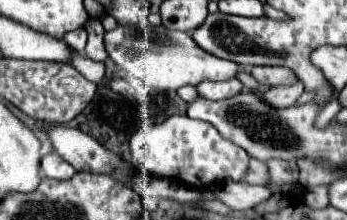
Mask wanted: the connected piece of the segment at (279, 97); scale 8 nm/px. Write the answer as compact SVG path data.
M296 81L292 85L272 87L266 93L262 93L262 97L270 99L270 103L274 103L274 107L290 107L300 99L302 93L304 93L304 83Z

